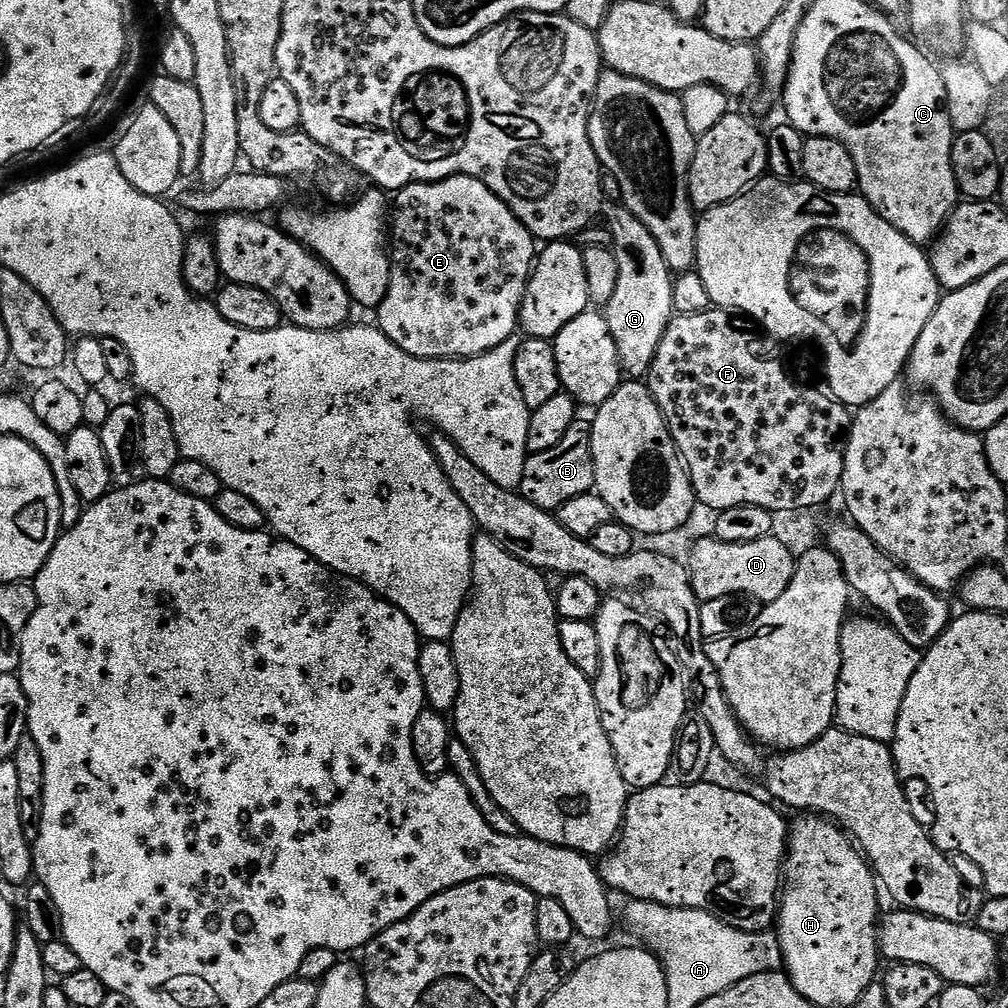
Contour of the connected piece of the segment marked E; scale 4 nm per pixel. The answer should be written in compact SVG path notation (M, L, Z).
M451 176L445 180L433 180L431 182L421 182L418 184L411 184L409 188L401 188L394 196L394 211L390 216L390 259L392 265L390 266L390 290L386 290L386 298L382 298L379 308L375 309L374 316L376 316L375 323L378 325L381 332L386 334L386 338L390 338L390 342L394 342L394 346L398 346L406 354L410 354L414 358L422 358L423 360L469 360L478 354L486 354L490 350L494 350L498 346L502 346L502 342L513 339L517 335L518 325L520 323L520 307L522 306L522 298L526 294L526 286L528 279L532 277L532 269L536 263L538 255L538 241L532 235L530 229L514 215L508 208L506 202L502 202L502 198L495 196L493 192L480 180L474 179L473 176Z

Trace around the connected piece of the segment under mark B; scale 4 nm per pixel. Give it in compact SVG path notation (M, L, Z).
M577 418L566 430L566 438L558 442L558 446L550 450L533 452L524 464L520 495L534 506L555 510L570 502L570 498L578 498L582 494L593 491L596 482L594 462L592 461L592 425L587 419Z

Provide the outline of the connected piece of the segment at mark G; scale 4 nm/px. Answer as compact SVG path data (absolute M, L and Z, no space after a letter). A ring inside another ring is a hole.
M608 198L608 208L600 211L603 223L611 229L615 240L619 278L615 292L604 306L602 315L610 326L610 334L616 343L620 367L629 377L644 378L648 375L648 367L654 362L654 354L658 350L658 342L662 342L662 334L674 315L672 311L673 273L666 266L666 258L662 258L662 250L658 242L654 242L654 234L642 226L642 222L624 207L623 203Z

